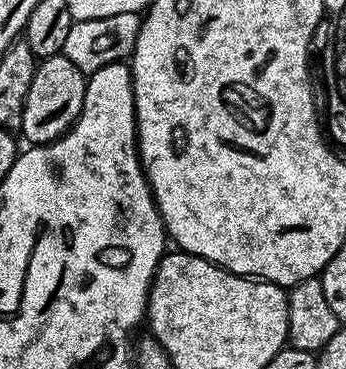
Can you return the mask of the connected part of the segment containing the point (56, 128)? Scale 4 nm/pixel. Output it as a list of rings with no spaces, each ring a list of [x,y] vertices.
[[[62,53],[38,60],[33,73],[33,85],[29,85],[29,97],[25,97],[23,110],[21,134],[28,139],[28,144],[53,143],[79,120],[87,81],[88,76]]]

